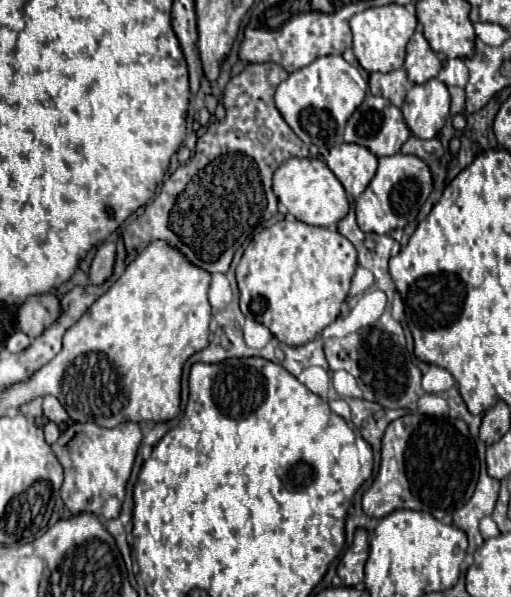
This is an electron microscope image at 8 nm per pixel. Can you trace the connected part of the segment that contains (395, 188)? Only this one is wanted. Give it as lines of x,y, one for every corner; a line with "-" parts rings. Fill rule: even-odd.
395,153
391,157
379,157
379,167
367,189
361,193
355,205
357,223
365,233
391,233
413,221
433,189
431,171
425,161
413,155

